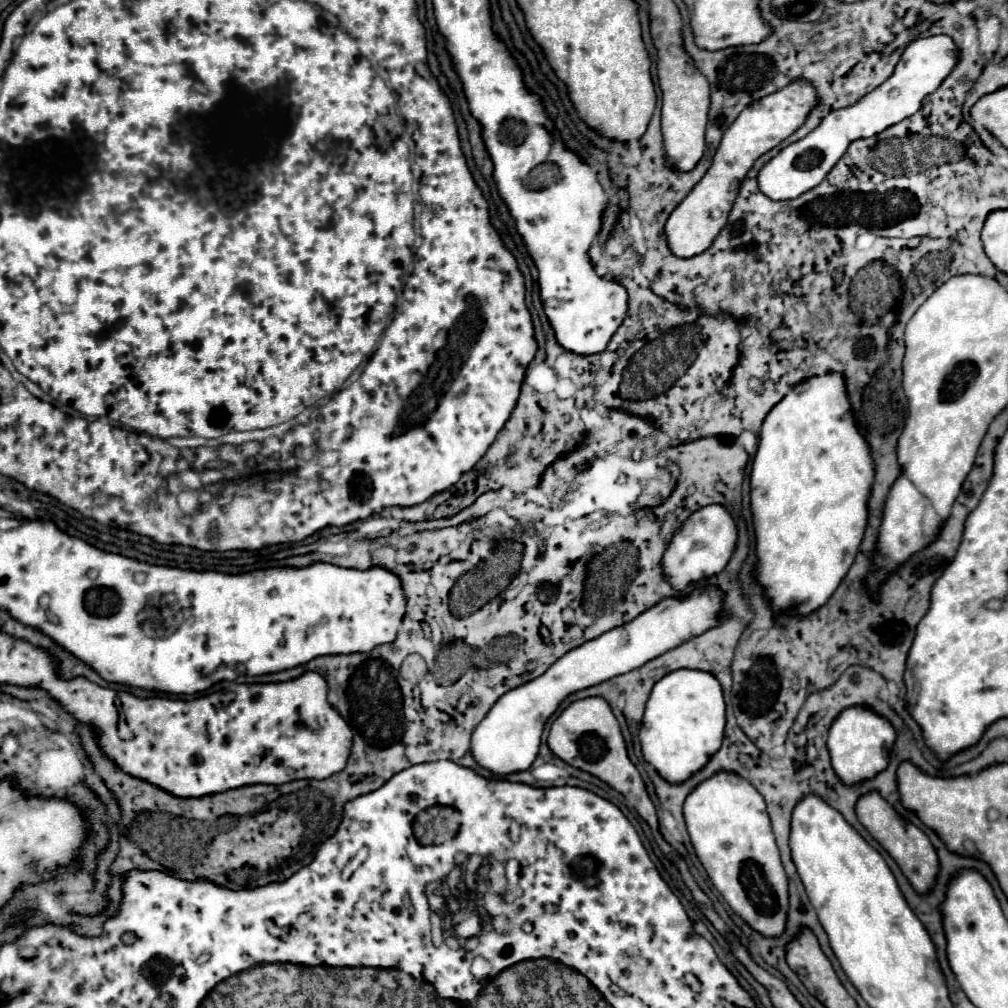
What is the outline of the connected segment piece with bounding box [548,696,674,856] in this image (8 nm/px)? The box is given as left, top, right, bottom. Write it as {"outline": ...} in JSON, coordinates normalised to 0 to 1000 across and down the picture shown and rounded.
{"outline":[[[589,690],[589,692],[579,692],[573,696],[567,696],[546,720],[544,740],[562,758],[589,768],[595,774],[599,774],[603,780],[613,784],[633,804],[633,808],[643,815],[647,829],[649,829],[651,837],[655,839],[655,843],[661,849],[669,849],[669,841],[657,831],[657,827],[653,823],[651,802],[641,786],[641,780],[639,780],[635,766],[631,764],[631,760],[625,756],[625,752],[621,748],[621,738],[619,738],[613,714],[609,712],[607,702],[599,692]]]}

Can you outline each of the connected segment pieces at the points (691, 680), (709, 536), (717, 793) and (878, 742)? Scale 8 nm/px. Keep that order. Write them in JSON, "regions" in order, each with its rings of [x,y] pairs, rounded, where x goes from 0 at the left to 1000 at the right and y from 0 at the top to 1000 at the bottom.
{"regions":[[[[669,665],[653,675],[641,696],[635,722],[637,748],[661,776],[675,778],[694,764],[714,742],[718,732],[718,690],[712,673],[696,665]]],[[[706,500],[690,506],[681,518],[675,528],[667,534],[667,540],[659,548],[659,567],[663,577],[671,585],[679,585],[685,577],[704,573],[720,563],[724,554],[728,552],[730,546],[730,536],[732,536],[732,524],[728,514],[718,502]]],[[[714,764],[681,790],[679,812],[690,849],[724,901],[750,925],[774,929],[780,919],[782,873],[756,788],[740,772]]],[[[843,700],[831,708],[823,722],[821,744],[825,762],[833,774],[837,774],[837,778],[849,778],[861,770],[869,770],[869,766],[875,766],[881,760],[881,748],[887,740],[887,734],[889,726],[877,710],[873,710],[863,700]]]]}

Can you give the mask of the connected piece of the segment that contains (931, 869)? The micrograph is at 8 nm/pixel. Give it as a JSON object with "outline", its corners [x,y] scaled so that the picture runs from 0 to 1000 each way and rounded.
{"outline":[[[865,784],[861,788],[855,788],[849,796],[849,808],[851,813],[857,817],[857,821],[867,829],[867,833],[873,835],[873,839],[889,853],[889,857],[897,863],[897,869],[903,873],[909,885],[919,887],[921,881],[925,879],[925,873],[929,871],[931,865],[931,849],[927,839],[923,837],[921,829],[909,821],[907,817],[899,815],[875,790],[873,786]]]}

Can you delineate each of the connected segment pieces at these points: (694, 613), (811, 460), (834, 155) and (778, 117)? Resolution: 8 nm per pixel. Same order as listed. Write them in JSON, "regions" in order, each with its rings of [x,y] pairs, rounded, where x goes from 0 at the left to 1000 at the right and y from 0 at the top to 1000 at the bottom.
{"regions":[[[[708,579],[694,581],[681,593],[659,593],[627,617],[603,625],[597,631],[562,647],[538,671],[496,690],[468,728],[468,750],[476,760],[490,768],[524,764],[534,748],[542,714],[565,688],[631,665],[651,651],[673,643],[704,623],[710,623],[718,611],[718,593],[720,589]]],[[[833,369],[796,377],[762,409],[746,458],[744,498],[752,550],[750,573],[770,603],[806,607],[806,603],[813,603],[831,583],[857,534],[867,472],[869,458],[863,440],[849,425],[839,377]]],[[[923,36],[907,40],[895,54],[887,73],[873,83],[869,89],[853,97],[849,103],[833,109],[825,109],[812,127],[808,127],[800,137],[774,149],[752,173],[754,188],[766,198],[786,198],[794,192],[812,185],[827,163],[835,157],[839,147],[851,137],[863,137],[877,131],[881,125],[891,123],[893,119],[909,113],[915,105],[915,99],[925,93],[937,77],[950,63],[952,50],[940,36]]],[[[792,77],[784,81],[780,87],[764,95],[758,95],[758,99],[746,101],[742,107],[734,111],[728,123],[720,129],[718,139],[714,141],[714,147],[708,153],[706,165],[696,175],[696,179],[685,188],[685,192],[671,204],[671,208],[665,212],[659,224],[659,230],[663,234],[663,244],[671,254],[685,256],[696,252],[708,240],[708,236],[721,221],[734,183],[744,171],[746,163],[756,153],[760,153],[776,139],[786,135],[800,121],[806,107],[810,107],[812,103],[813,103],[813,95],[808,83],[798,77]]]]}

